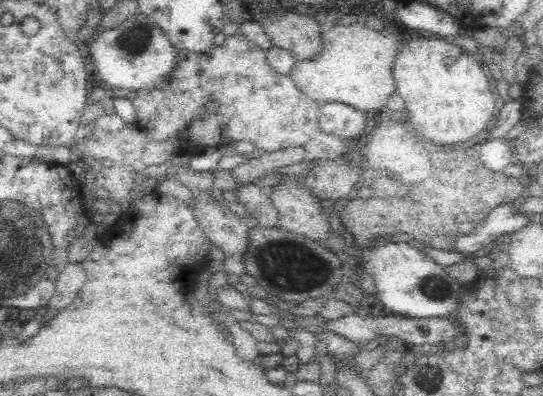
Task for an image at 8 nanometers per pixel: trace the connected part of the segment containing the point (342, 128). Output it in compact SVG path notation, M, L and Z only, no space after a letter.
M323 102L319 105L317 128L345 141L356 138L366 128L366 114L340 102Z

